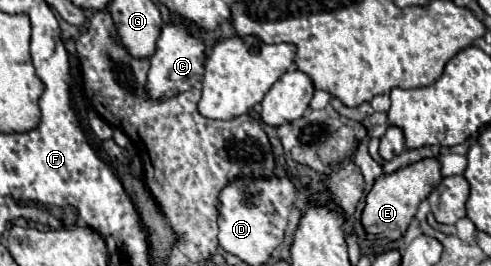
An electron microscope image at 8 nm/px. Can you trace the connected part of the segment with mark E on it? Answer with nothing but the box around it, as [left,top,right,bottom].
[363,159,441,239]

